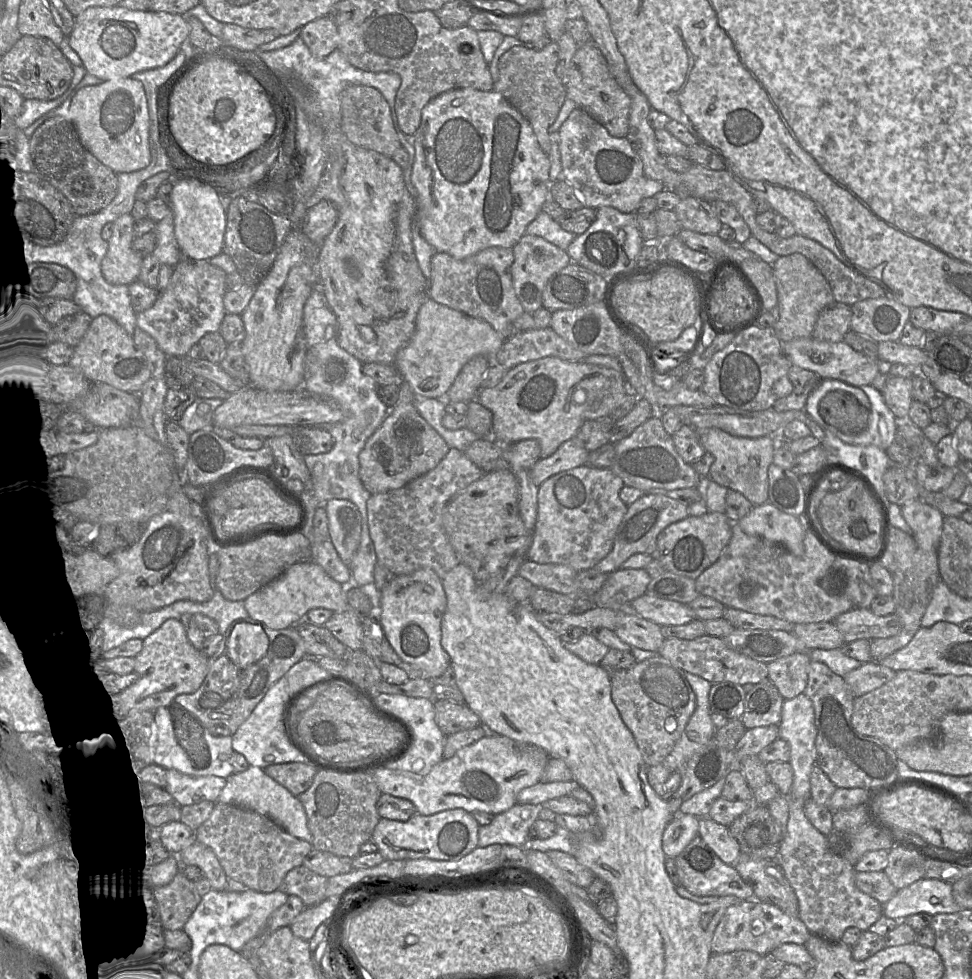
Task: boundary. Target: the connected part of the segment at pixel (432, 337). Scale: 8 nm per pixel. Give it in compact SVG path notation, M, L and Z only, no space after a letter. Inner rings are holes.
M427 298L418 311L415 332L410 341L398 351L394 366L415 395L444 399L466 363L478 355L494 359L503 343L502 336L486 321L471 317Z

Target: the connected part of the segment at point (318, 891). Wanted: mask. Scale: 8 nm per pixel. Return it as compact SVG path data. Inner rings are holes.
M301 865L293 868L286 874L279 890L287 895L300 897L305 907L314 906L326 899L327 880L327 877L319 875Z

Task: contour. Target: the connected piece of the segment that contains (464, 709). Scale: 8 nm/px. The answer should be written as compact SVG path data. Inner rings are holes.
M434 700L434 710L436 724L445 736L482 725L480 717L466 704Z

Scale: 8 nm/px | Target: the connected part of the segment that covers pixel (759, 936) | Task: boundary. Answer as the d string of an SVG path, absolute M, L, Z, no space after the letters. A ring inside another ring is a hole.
M752 898L740 901L726 909L714 931L711 954L748 950L765 956L785 943L804 945L810 935L811 932L799 917L789 916L772 904Z

